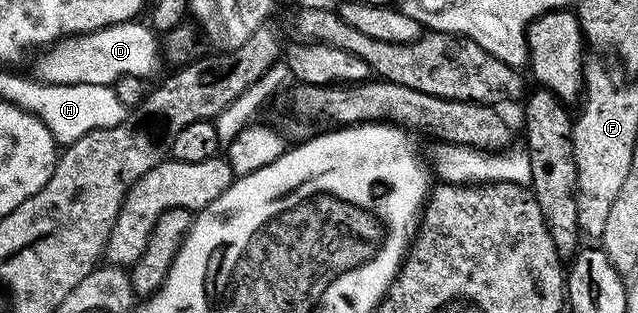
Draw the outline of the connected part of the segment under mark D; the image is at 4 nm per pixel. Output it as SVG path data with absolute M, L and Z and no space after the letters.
M128 20L82 36L66 36L50 44L33 64L32 75L45 84L112 85L121 75L149 78L162 63L158 33L148 23Z

